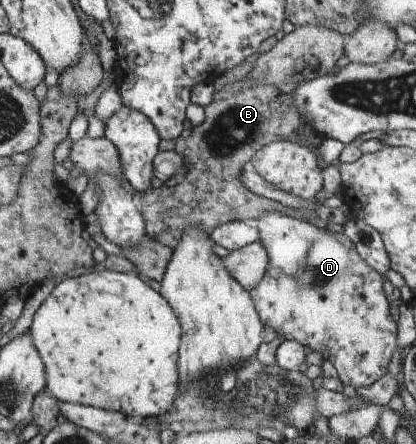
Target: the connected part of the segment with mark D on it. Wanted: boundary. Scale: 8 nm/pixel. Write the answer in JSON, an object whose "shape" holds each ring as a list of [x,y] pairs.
{"shape":[[[276,209],[272,212],[268,211],[263,216],[257,219],[256,227],[259,229],[260,243],[264,244],[266,248],[269,262],[267,265],[266,273],[260,280],[260,283],[249,290],[252,296],[256,311],[262,323],[274,327],[278,335],[284,335],[285,340],[294,340],[301,343],[308,352],[319,351],[322,353],[323,358],[332,361],[334,367],[337,369],[338,377],[345,386],[354,386],[359,391],[373,384],[377,379],[380,379],[386,372],[389,371],[389,363],[397,348],[397,323],[390,314],[390,306],[393,306],[389,297],[389,287],[386,277],[372,269],[364,258],[358,253],[353,241],[344,233],[333,233],[326,228],[320,228],[314,224],[306,223],[297,218],[290,218],[281,214]]]}

